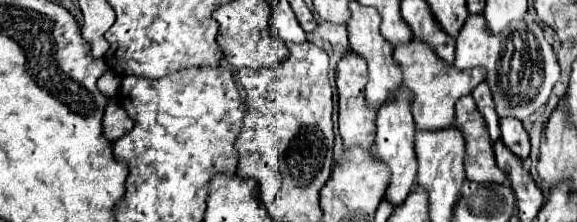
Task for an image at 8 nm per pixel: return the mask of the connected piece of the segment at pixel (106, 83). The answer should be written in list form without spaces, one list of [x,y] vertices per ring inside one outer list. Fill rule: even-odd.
[[[107,70],[107,72],[99,78],[97,86],[99,86],[99,90],[101,90],[105,96],[113,98],[113,96],[117,96],[117,90],[119,90],[119,86],[121,86],[121,78],[119,78],[117,74],[113,74],[111,70]]]

